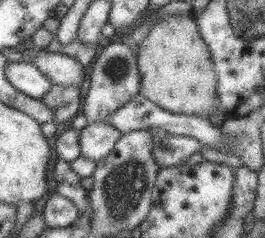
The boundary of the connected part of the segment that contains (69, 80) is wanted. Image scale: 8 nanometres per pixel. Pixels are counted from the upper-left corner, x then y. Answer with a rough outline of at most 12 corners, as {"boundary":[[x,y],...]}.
{"boundary":[[39,49],[30,62],[52,85],[80,86],[83,66]]}

